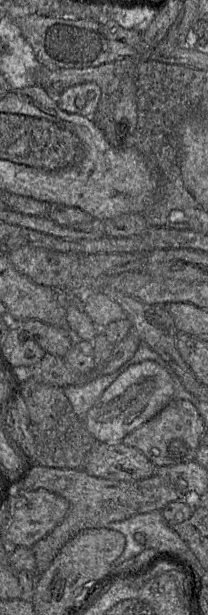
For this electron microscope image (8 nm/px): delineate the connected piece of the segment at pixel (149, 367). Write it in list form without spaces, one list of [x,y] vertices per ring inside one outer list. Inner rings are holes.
[[[145,360],[129,366],[103,392],[89,409],[85,419],[88,432],[101,443],[118,444],[153,417],[174,399],[174,382],[171,372],[156,363]]]

